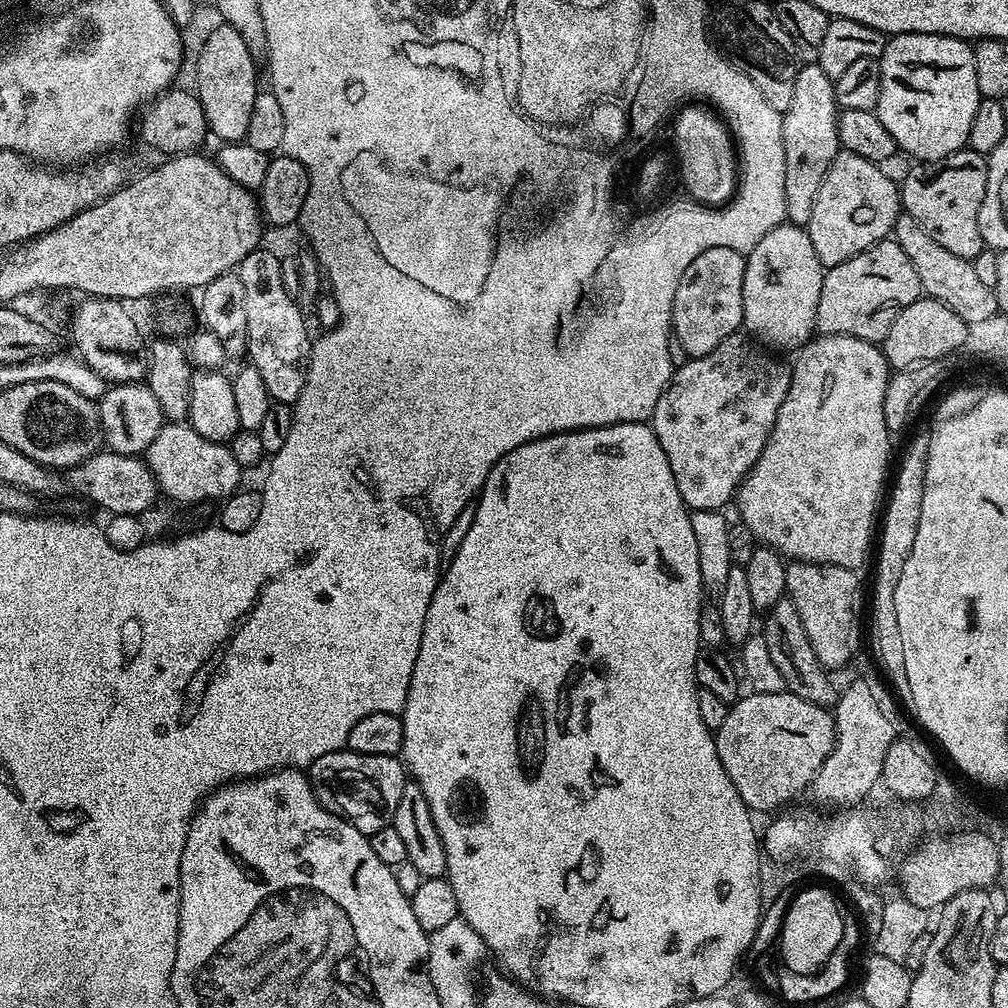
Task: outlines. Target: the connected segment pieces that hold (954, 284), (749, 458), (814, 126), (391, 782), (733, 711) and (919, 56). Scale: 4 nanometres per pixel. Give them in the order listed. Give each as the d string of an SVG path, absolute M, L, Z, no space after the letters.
M906 214L896 220L894 239L898 246L902 246L906 258L914 262L914 270L918 270L918 282L925 297L949 307L968 325L984 322L997 315L996 293L993 288L978 279L971 260L958 258L958 254L950 254L946 246L934 242L934 238L930 238L930 234L926 234L926 230L922 230L922 226L918 226L918 222L914 222L914 218Z
M747 335L731 336L718 346L718 350L685 359L685 364L675 369L672 382L662 398L658 398L658 406L654 406L650 417L652 429L658 442L662 442L662 450L666 450L670 470L674 470L678 494L682 494L692 512L727 509L727 504L731 505L740 491L749 470L758 462L774 430L778 412L790 390L792 370L787 363L784 365L767 354L772 355L753 343Z
M808 62L801 67L794 86L794 102L790 102L788 111L783 113L784 145L786 146L786 220L789 224L807 226L814 214L814 204L822 182L842 149L840 147L840 117L836 100L835 83L826 75L819 63Z
M351 750L322 754L322 758L308 765L306 775L312 784L312 793L316 795L320 805L327 812L334 812L349 820L365 834L391 825L394 810L398 810L398 801L402 798L406 783L405 765L397 757L358 754Z
M750 692L739 697L729 707L726 722L722 722L722 726L716 729L714 739L719 760L738 790L739 797L751 811L759 814L776 809L809 789L823 762L833 750L836 728L833 713L829 709L814 706L792 692Z
M901 32L893 35L885 43L884 53L880 55L880 97L874 109L876 117L890 130L890 136L894 138L897 149L901 153L909 152L916 162L935 162L952 156L961 151L967 145L970 126L974 126L974 113L978 111L981 102L981 94L978 90L978 70L974 70L974 48L967 40L960 40L957 36L939 36L938 34L926 34L925 32Z

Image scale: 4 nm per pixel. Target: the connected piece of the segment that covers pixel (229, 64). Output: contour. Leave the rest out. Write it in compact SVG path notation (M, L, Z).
M223 22L204 40L200 57L196 60L196 85L194 91L202 102L206 114L209 133L217 136L220 142L240 142L250 130L250 110L254 110L257 61L252 59L242 34Z

